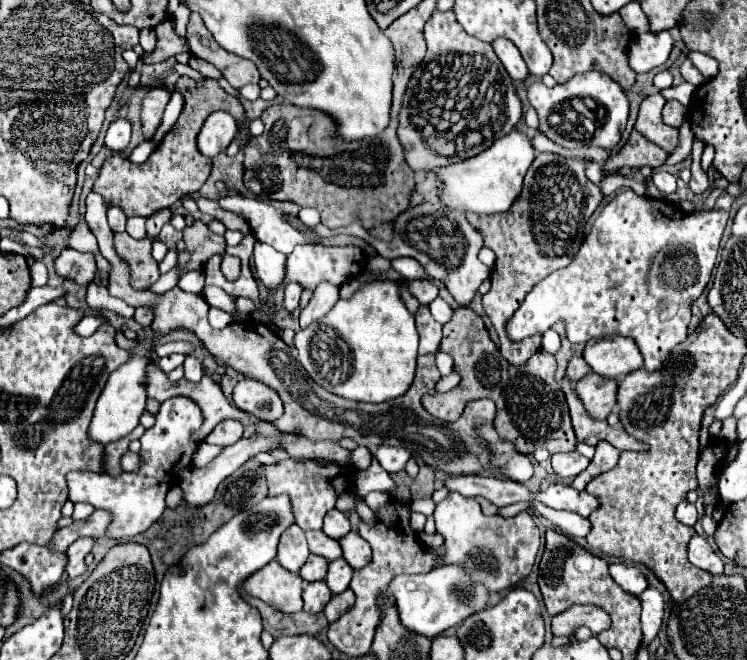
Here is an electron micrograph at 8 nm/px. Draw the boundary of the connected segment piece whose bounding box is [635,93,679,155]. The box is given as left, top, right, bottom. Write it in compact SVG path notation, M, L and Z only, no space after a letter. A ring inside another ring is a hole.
M655 93L649 95L639 109L639 117L637 117L637 125L635 129L647 137L649 141L657 143L667 155L673 155L677 145L679 145L679 129L677 127L669 127L663 123L661 111L666 103L666 99Z

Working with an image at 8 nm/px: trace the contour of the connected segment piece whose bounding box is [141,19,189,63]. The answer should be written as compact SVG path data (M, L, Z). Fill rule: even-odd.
M165 19L163 23L159 23L155 27L155 33L157 33L157 47L155 47L155 51L141 55L143 63L159 63L159 61L165 61L169 57L175 57L177 53L189 51L187 41L175 35L171 19Z

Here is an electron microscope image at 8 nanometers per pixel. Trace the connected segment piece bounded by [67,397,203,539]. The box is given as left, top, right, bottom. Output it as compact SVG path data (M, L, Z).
M171 397L161 403L157 423L143 433L141 441L141 469L137 473L123 473L119 477L105 477L103 473L75 471L67 475L69 501L87 501L93 507L113 513L113 523L107 527L107 535L113 539L133 537L149 529L165 509L165 495L175 483L177 471L191 465L191 455L199 445L199 429L203 425L203 413L189 397Z

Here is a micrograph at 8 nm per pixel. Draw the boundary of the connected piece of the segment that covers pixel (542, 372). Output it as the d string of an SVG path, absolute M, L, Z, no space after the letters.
M457 307L449 323L443 325L441 351L453 357L455 371L461 375L461 383L449 393L437 393L423 397L423 405L429 413L441 421L455 421L471 399L491 399L497 405L495 429L503 441L511 441L523 455L531 455L535 449L547 449L549 453L573 451L577 445L571 429L569 409L565 393L555 381L555 355L547 351L535 353L527 365L515 369L501 357L497 345L489 339L484 322L469 307Z

